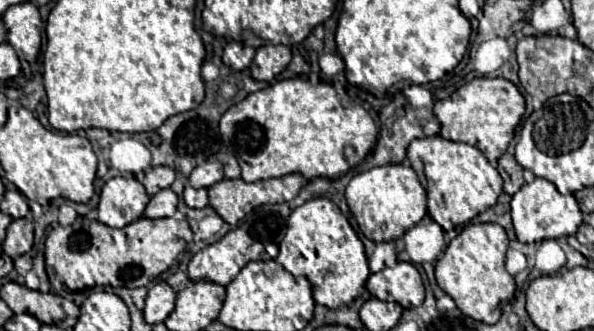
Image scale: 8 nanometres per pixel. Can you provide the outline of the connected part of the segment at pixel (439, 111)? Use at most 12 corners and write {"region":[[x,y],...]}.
{"region":[[474,78],[434,104],[440,136],[496,166],[524,114],[506,78]]}

